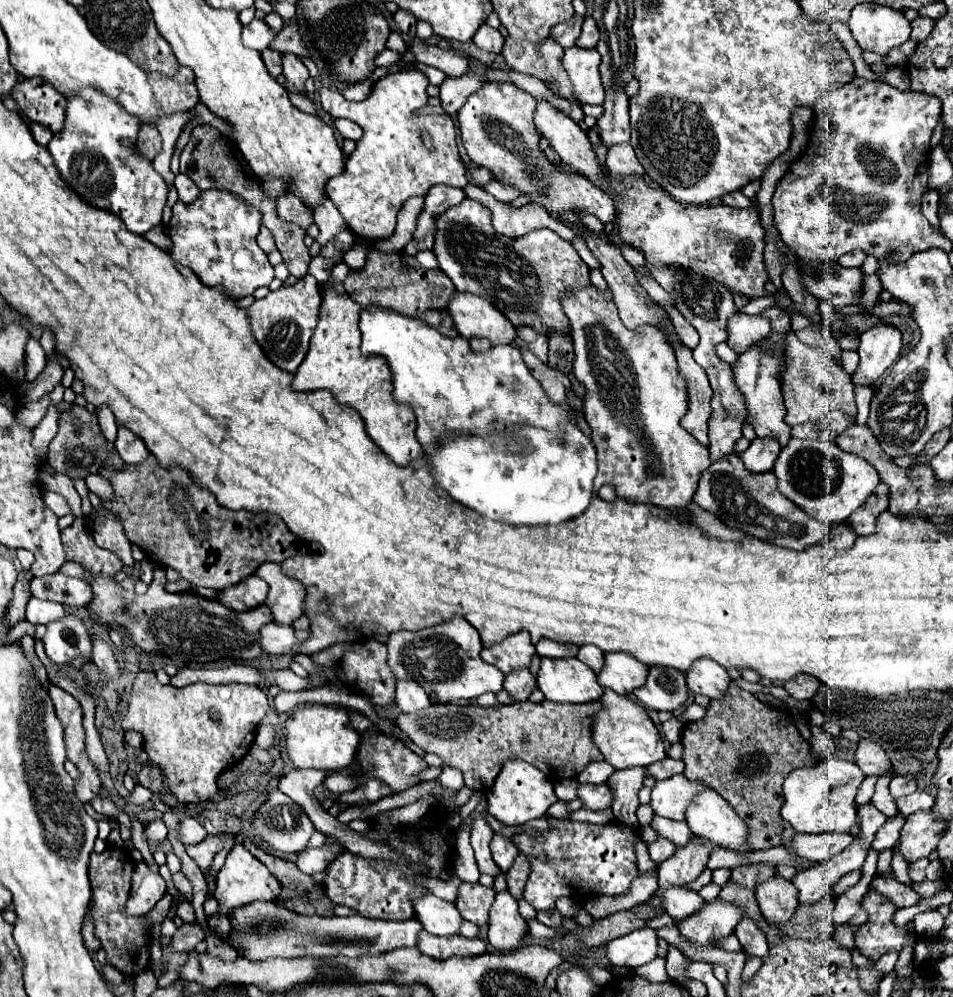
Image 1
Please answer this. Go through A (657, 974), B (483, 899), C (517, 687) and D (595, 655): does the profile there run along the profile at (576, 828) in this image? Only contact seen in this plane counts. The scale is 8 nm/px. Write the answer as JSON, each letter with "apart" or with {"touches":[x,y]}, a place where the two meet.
{"A":"apart","B":"apart","C":"apart","D":"apart"}

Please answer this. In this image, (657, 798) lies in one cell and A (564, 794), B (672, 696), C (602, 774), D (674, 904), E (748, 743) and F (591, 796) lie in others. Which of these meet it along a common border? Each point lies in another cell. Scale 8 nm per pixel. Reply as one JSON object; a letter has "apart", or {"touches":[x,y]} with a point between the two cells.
{"A":"apart","B":"apart","C":"apart","D":"apart","E":{"touches":[694,779]},"F":"apart"}

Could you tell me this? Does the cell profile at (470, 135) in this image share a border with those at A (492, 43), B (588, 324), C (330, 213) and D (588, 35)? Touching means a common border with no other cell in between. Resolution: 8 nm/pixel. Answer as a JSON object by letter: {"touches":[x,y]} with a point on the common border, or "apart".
{"A":"apart","B":"apart","C":"apart","D":"apart"}

